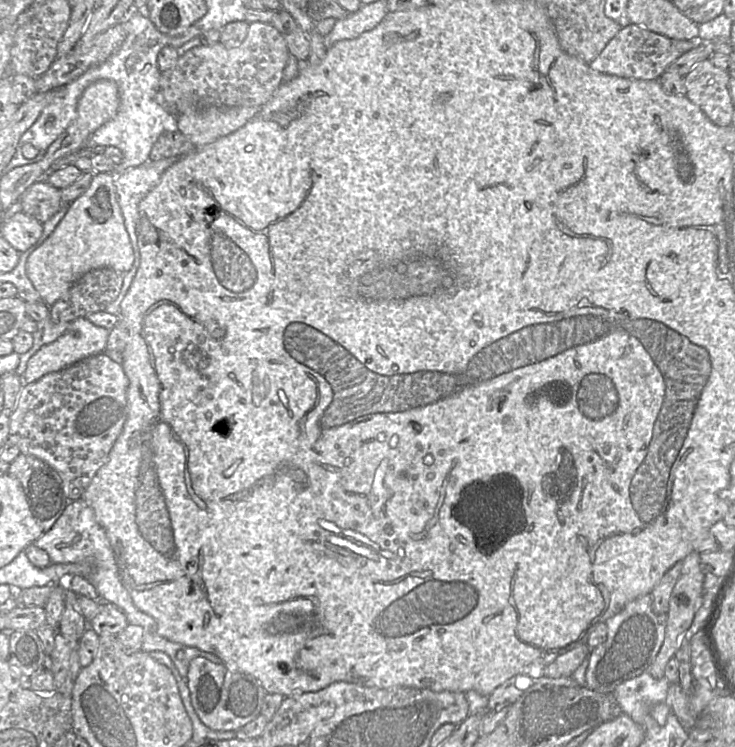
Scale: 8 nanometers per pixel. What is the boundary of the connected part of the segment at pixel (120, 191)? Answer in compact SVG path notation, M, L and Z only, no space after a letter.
M173 156L169 158L165 158L159 161L150 161L148 160L144 164L139 166L129 168L124 172L120 173L119 175L115 175L114 177L114 186L117 193L117 201L121 210L121 213L124 217L124 224L129 235L129 239L132 245L133 253L134 253L134 262L131 269L124 274L123 283L121 286L121 290L117 298L109 304L104 311L116 315L117 317L120 316L120 305L122 300L124 299L131 282L137 272L137 269L140 264L140 252L137 243L137 233L136 233L136 226L138 220L138 205L140 201L150 192L160 181L162 174L169 168L171 165L179 161L183 156Z

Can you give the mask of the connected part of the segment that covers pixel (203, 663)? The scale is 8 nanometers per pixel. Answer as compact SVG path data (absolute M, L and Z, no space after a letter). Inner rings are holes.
M206 658L191 660L186 679L191 705L200 721L215 731L237 731L255 719L261 711L267 692L252 675L231 672L222 663L216 664Z

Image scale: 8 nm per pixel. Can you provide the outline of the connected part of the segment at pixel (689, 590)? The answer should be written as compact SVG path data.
M693 551L683 559L683 567L681 575L672 591L669 610L667 612L667 623L665 630L665 638L663 644L653 661L653 663L646 669L646 671L656 679L664 677L665 667L668 661L675 656L680 646L680 641L690 628L694 619L695 613L698 610L704 595L704 577L705 571L700 565L700 553Z

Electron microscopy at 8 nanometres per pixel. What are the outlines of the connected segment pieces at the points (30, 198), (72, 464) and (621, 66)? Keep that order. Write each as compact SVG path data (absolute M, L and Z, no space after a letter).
M36 181L20 196L22 211L44 223L63 206L60 189L47 181Z
M105 353L48 373L33 383L23 384L10 417L8 441L15 444L20 453L35 456L55 469L62 478L70 503L82 499L98 470L107 462L109 453L122 432L128 412L128 385L122 366Z
M639 25L622 28L598 57L589 63L591 69L608 75L640 80L657 80L682 53L672 40Z

